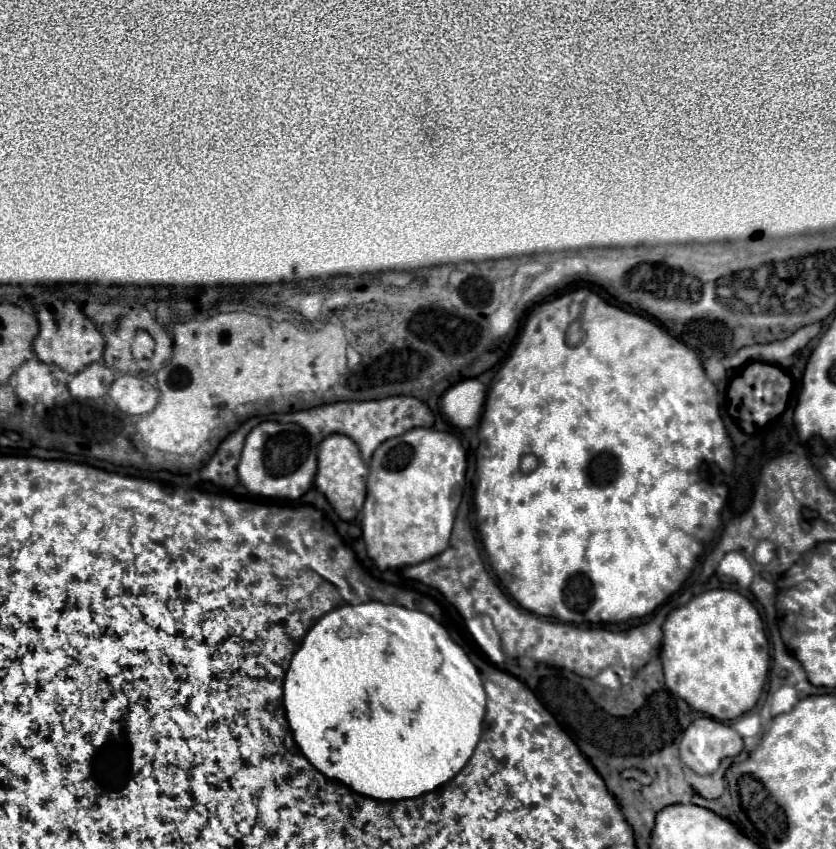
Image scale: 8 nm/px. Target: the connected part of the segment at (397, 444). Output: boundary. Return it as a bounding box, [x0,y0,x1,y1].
[363,429,465,571]

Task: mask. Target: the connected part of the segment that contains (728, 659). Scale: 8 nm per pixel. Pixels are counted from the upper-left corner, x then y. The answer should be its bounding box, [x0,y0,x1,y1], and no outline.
[661,589,769,721]

